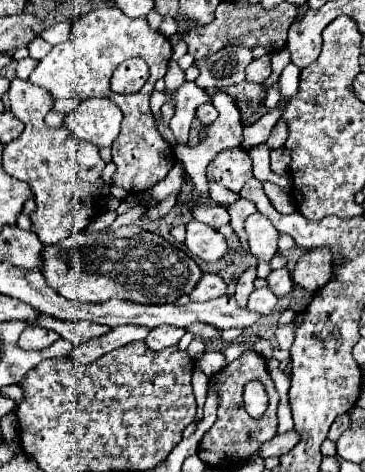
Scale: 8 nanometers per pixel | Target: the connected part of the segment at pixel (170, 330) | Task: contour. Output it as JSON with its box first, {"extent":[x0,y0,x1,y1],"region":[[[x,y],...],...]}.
{"extent":[145,326,185,350],"region":[[[157,326],[149,332],[149,336],[145,338],[145,344],[149,350],[163,350],[169,346],[175,346],[181,336],[185,334],[185,328],[173,328],[173,326]]]}

